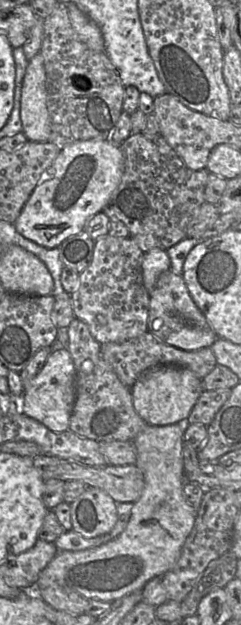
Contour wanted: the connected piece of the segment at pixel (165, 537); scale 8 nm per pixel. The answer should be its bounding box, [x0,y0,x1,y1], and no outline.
[35,424,196,603]

